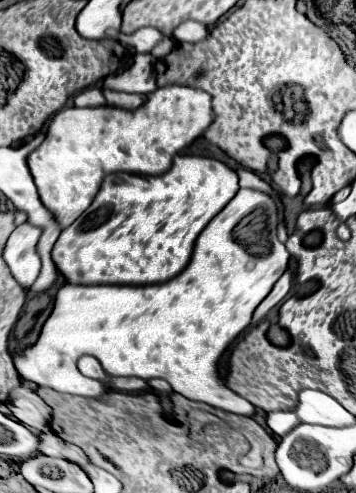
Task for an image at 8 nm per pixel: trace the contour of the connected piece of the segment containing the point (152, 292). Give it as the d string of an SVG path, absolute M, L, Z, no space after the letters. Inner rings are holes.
M239 189L239 193L227 203L227 207L223 211L219 211L211 221L209 225L201 231L201 235L197 237L195 241L195 249L193 249L193 257L189 261L189 265L177 275L173 277L171 281L167 283L157 283L157 285L143 285L143 287L131 287L131 285L93 285L93 287L87 287L87 285L63 285L59 291L57 291L57 297L55 297L55 309L51 313L51 317L45 321L43 325L43 331L41 331L41 337L39 341L25 349L23 353L17 351L17 371L27 379L27 381L33 381L33 383L39 383L41 387L51 387L55 391L61 391L61 393L75 393L75 395L81 395L81 397L91 397L91 399L99 399L103 397L105 393L111 391L111 387L107 383L101 383L101 381L95 381L91 377L85 377L79 373L77 369L77 359L81 355L97 355L97 359L101 361L105 373L109 377L141 377L141 379L153 379L153 377L161 377L165 381L171 381L171 387L173 391L185 395L187 399L193 399L193 401L201 401L201 403L207 403L211 407L217 407L217 409L223 409L223 411L229 411L229 413L237 413L237 415L245 415L245 417L255 417L257 415L257 407L251 405L245 397L241 397L239 393L231 391L227 387L227 381L219 375L219 359L223 355L223 351L227 349L227 345L249 325L251 317L253 317L253 311L257 309L257 305L269 295L269 291L273 289L273 285L277 283L277 279L287 271L287 265L289 265L289 251L285 249L285 245L277 239L277 207L275 207L275 201L267 195L267 193L261 193L261 191L253 191L253 189Z

